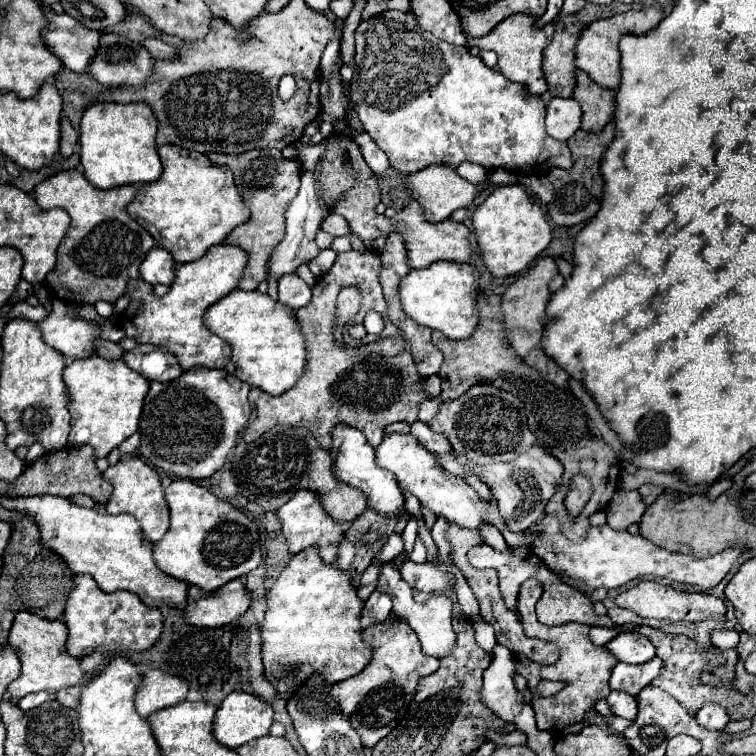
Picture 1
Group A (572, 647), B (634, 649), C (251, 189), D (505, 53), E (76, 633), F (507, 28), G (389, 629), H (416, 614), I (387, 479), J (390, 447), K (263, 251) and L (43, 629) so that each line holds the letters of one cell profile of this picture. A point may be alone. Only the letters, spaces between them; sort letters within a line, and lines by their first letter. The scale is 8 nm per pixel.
A
B
C K
D F
E
G
H
I
J
L

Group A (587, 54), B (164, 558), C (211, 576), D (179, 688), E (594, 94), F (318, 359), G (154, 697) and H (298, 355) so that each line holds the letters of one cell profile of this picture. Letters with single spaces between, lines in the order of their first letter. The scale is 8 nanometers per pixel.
A
B C
D G
E
F
H

